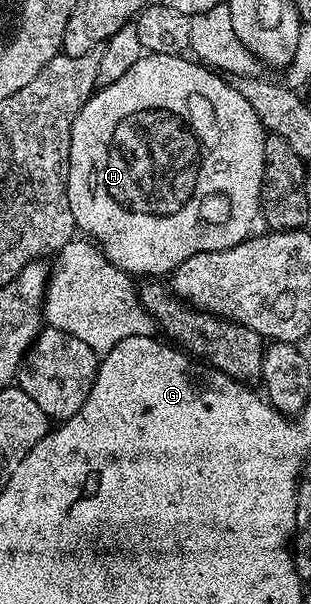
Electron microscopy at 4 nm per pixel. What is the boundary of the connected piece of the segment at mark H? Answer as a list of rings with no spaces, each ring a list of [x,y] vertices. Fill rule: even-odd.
[[[142,53],[139,60],[135,60],[135,64],[131,64],[131,68],[127,68],[127,72],[123,72],[123,76],[119,76],[119,80],[115,80],[111,84],[102,86],[94,90],[93,95],[85,101],[83,108],[75,116],[73,127],[71,128],[71,148],[69,149],[69,179],[67,180],[67,200],[71,204],[71,212],[73,213],[73,221],[76,229],[81,230],[82,235],[88,236],[101,250],[111,259],[119,269],[125,271],[130,276],[138,276],[137,274],[149,274],[145,276],[169,276],[172,275],[173,269],[179,264],[183,264],[183,260],[195,256],[199,252],[211,252],[212,250],[229,250],[235,244],[245,241],[250,237],[251,231],[254,229],[253,221],[258,221],[259,211],[261,209],[261,185],[263,184],[263,168],[265,161],[263,160],[263,144],[265,143],[265,135],[267,133],[264,126],[261,125],[259,116],[255,116],[255,108],[251,108],[251,104],[247,104],[247,100],[243,100],[243,96],[239,96],[239,92],[235,89],[232,81],[224,82],[220,73],[214,72],[208,66],[197,60],[190,60],[188,57],[180,54],[150,54]]]

